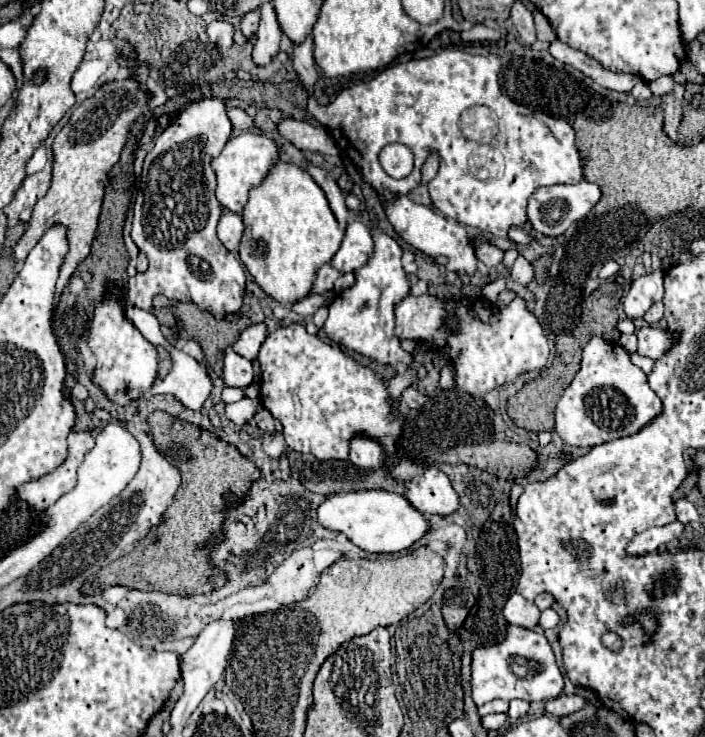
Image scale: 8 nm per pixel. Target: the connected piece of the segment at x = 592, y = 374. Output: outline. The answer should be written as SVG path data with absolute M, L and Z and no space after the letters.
M593 336L583 348L581 370L555 408L555 432L571 446L599 446L641 430L661 412L659 396L649 388L647 374L637 368L621 344Z

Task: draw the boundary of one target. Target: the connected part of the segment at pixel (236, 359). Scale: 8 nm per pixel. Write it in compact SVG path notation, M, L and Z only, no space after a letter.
M227 350L223 362L223 384L229 388L247 388L253 382L253 366L243 356Z

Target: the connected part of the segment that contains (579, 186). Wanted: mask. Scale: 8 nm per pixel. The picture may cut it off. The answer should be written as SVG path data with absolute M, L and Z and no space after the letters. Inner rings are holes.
M581 180L577 184L563 184L563 186L545 186L545 188L537 188L529 198L527 216L529 222L533 224L533 230L545 236L559 236L573 222L581 222L591 212L591 208L599 202L599 198L601 198L601 188L595 182L587 182L587 180Z

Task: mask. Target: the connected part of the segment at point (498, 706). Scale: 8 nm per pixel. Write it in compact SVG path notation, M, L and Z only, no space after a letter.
M491 700L491 702L487 702L487 704L483 704L479 708L479 714L485 716L485 714L495 714L495 712L507 712L507 708L509 708L507 702L503 702L503 700Z

